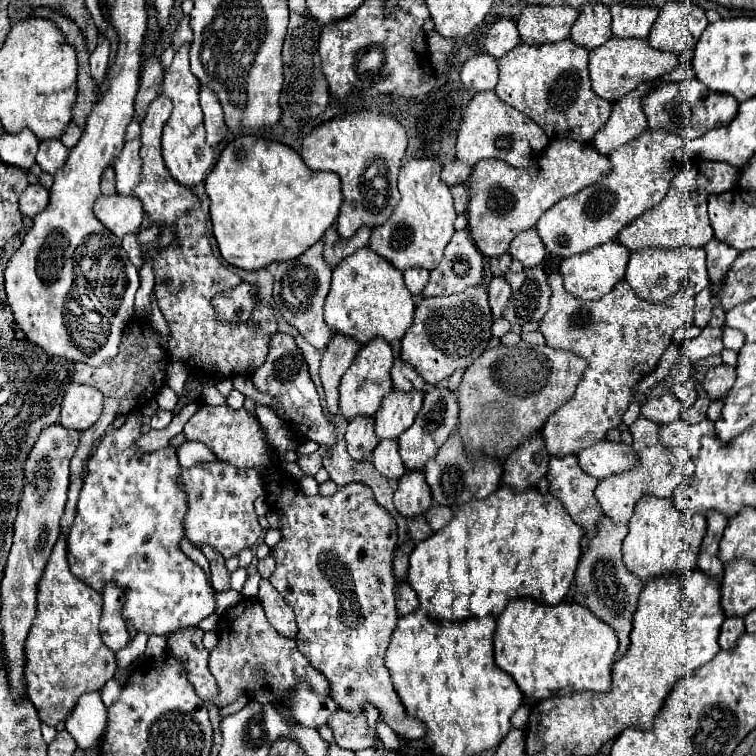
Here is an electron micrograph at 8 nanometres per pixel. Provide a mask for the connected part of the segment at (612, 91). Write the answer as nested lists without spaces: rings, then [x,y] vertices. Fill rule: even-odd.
[[[612,37],[602,47],[590,51],[590,61],[588,61],[594,93],[612,103],[620,101],[636,85],[660,79],[676,65],[678,65],[678,57],[674,53],[652,49],[646,39],[618,39],[618,37]]]

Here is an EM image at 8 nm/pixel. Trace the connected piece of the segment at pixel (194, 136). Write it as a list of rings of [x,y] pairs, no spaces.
[[[182,45],[176,51],[172,67],[164,75],[162,95],[172,97],[174,109],[172,109],[170,119],[164,125],[164,133],[162,133],[162,157],[164,157],[166,167],[170,169],[172,177],[178,183],[182,183],[186,187],[194,187],[200,181],[204,181],[206,175],[212,171],[212,167],[216,163],[216,153],[206,143],[206,131],[204,131],[204,123],[202,123],[202,109],[200,109],[200,103],[198,103],[200,81],[196,81],[194,73],[190,71],[188,49],[190,49],[190,45]]]

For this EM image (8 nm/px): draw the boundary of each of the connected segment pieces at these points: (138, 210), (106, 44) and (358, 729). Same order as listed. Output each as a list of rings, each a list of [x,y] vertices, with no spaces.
[[[116,193],[110,197],[100,195],[100,199],[94,203],[94,215],[106,229],[122,239],[124,235],[136,233],[140,229],[144,211],[136,197],[124,197]]]
[[[98,31],[98,47],[90,55],[92,77],[98,81],[98,85],[104,81],[104,73],[106,73],[106,67],[108,67],[108,57],[110,57],[110,41],[104,37],[104,33]]]
[[[338,709],[330,719],[328,719],[328,727],[334,733],[336,745],[342,749],[350,749],[350,751],[360,751],[366,747],[372,747],[374,741],[368,735],[368,725],[366,725],[366,717],[352,717],[348,711]]]

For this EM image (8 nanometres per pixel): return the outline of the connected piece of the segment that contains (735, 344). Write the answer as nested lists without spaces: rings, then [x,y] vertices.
[[[724,325],[724,347],[732,349],[732,351],[740,351],[744,347],[744,333],[740,333],[738,329],[730,329]]]

